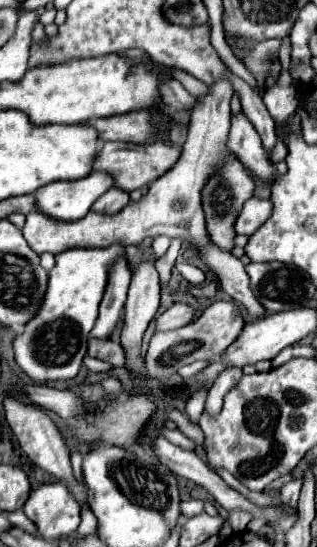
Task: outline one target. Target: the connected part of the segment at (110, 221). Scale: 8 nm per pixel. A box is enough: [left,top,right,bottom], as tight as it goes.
[23,80,265,318]

